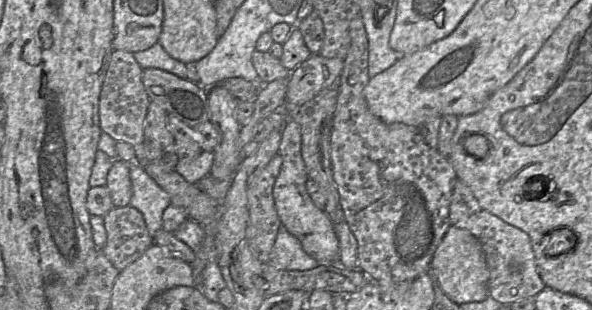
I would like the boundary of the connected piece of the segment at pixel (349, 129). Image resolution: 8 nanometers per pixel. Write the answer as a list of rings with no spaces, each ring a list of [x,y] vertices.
[[[361,16],[350,24],[351,44],[337,81],[339,91],[331,120],[330,154],[344,219],[357,241],[358,269],[376,282],[412,281],[428,273],[433,255],[450,228],[450,203],[457,175],[449,158],[430,147],[421,129],[403,123],[387,124],[368,108],[364,88],[368,75],[368,39]]]

